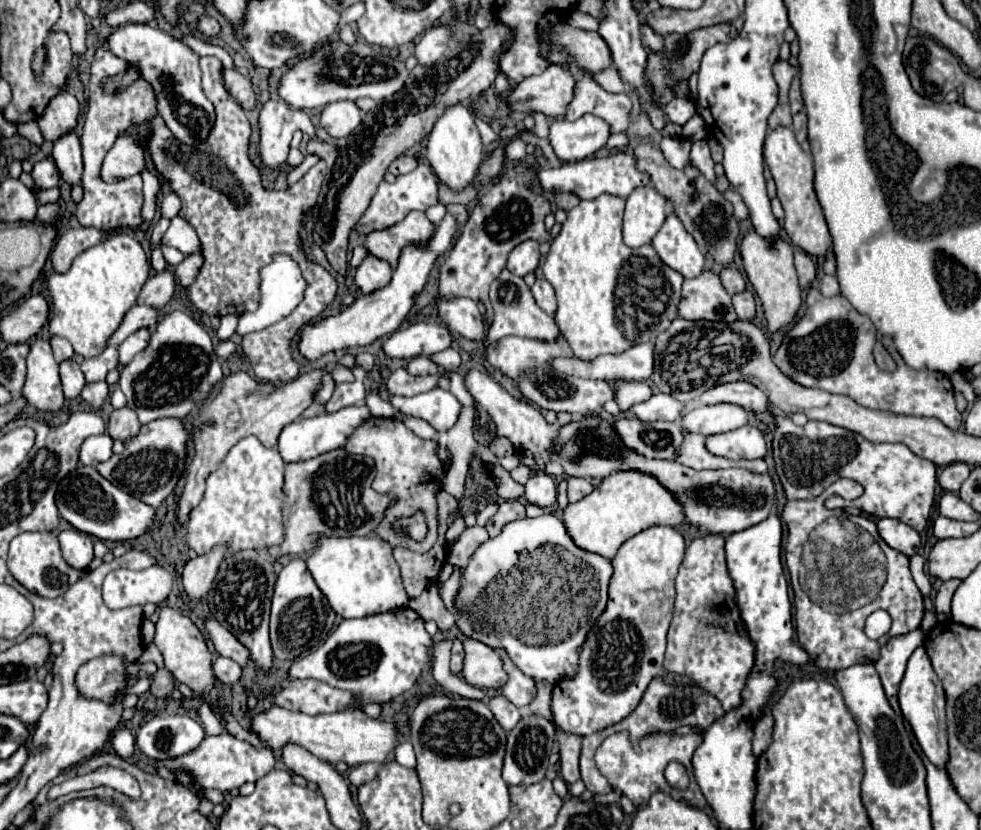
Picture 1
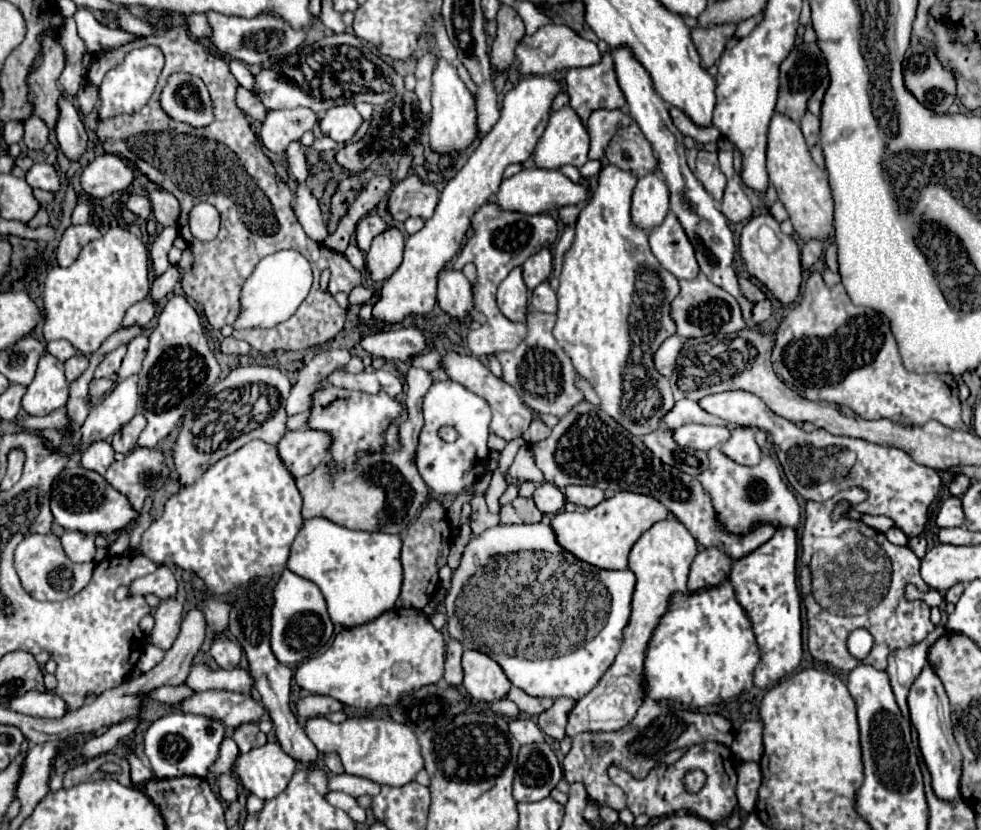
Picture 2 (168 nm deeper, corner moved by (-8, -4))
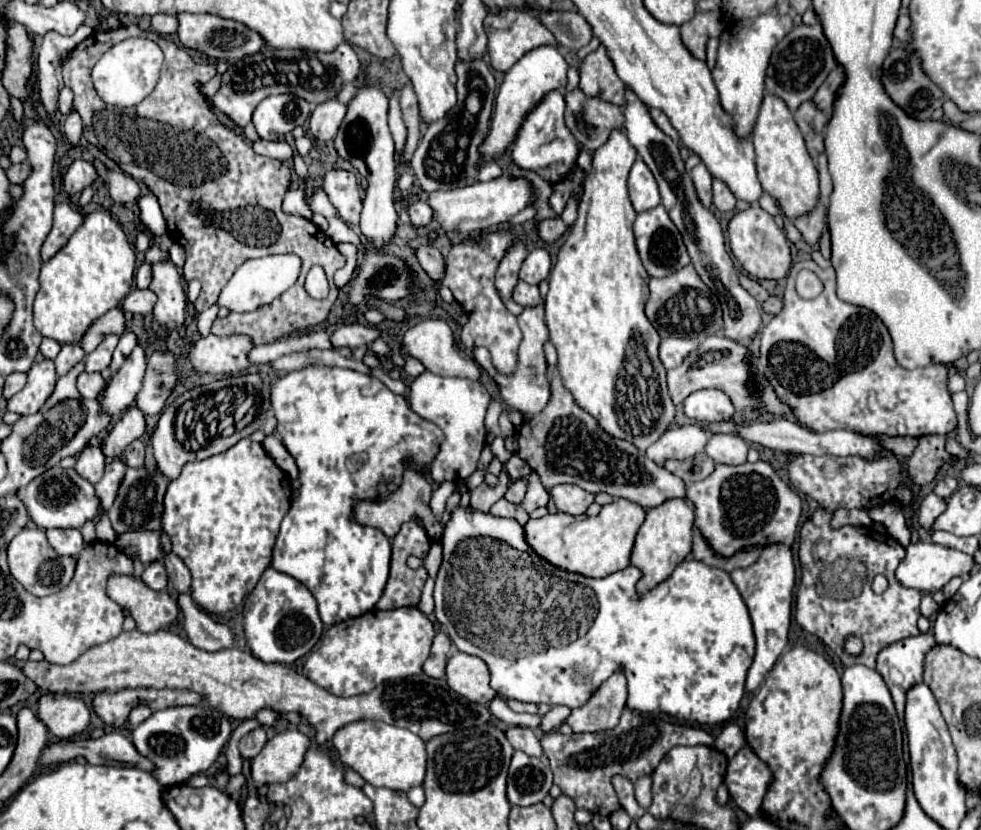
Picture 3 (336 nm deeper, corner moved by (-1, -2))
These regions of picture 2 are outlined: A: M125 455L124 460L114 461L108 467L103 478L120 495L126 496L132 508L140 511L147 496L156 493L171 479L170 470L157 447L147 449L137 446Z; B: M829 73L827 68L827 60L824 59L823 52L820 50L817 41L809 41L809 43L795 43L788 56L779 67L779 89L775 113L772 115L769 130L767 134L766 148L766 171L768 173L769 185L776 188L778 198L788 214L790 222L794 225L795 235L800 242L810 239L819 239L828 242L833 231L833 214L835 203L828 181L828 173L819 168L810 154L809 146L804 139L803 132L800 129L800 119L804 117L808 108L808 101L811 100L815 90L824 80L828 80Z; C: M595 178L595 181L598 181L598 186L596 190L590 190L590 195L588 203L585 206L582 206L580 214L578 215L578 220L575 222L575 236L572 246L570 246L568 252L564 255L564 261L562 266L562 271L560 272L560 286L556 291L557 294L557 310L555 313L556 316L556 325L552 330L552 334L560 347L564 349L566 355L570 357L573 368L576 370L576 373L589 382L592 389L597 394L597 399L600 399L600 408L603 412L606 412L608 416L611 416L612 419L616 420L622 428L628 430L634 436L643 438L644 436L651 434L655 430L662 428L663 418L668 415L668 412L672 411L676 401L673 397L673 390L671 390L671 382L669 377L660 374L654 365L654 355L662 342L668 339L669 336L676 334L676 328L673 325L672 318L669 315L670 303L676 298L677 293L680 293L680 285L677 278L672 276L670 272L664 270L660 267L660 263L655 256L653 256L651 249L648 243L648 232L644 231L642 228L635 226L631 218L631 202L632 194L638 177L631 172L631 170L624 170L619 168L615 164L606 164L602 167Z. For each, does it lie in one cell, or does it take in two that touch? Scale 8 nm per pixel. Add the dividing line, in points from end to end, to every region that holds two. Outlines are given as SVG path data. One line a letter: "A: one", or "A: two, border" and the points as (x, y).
A: one
B: two, border (775, 111), (783, 112), (798, 123)
C: one

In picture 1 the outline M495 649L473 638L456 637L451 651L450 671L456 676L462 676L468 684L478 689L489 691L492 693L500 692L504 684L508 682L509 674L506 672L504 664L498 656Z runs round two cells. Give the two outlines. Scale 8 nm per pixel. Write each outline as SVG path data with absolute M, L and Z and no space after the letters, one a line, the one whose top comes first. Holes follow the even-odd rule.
M456 637L454 639L454 643L452 646L451 659L449 665L452 674L455 674L456 676L463 675L464 658L465 658L465 653L464 653L462 638Z
M462 638L464 647L463 679L478 689L500 692L509 674L495 649L473 638Z

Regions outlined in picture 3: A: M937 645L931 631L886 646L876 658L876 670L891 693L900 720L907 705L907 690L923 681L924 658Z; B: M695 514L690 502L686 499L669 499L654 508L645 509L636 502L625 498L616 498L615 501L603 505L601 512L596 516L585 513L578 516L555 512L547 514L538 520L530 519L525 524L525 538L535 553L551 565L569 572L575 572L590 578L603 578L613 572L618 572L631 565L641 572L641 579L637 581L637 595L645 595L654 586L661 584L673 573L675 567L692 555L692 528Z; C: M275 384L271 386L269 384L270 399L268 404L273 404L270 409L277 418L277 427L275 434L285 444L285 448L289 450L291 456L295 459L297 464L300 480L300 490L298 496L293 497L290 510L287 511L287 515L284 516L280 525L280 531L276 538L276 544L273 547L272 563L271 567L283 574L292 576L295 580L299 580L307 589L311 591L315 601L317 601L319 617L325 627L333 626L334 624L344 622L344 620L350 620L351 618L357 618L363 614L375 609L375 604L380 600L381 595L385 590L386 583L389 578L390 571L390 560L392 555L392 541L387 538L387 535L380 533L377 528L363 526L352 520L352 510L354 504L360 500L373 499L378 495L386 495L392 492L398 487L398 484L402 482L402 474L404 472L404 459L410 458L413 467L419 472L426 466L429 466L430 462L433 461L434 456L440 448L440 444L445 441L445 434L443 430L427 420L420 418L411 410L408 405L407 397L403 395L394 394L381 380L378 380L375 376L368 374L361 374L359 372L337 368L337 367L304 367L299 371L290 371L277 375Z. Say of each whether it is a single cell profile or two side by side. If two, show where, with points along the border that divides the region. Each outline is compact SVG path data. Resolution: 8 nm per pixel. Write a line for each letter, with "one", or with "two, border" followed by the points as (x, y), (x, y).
A: one
B: two, border (646, 509), (645, 517), (638, 527), (631, 546), (630, 564)
C: one

